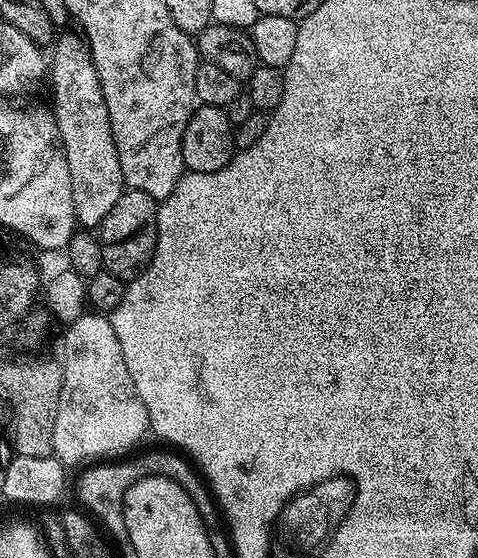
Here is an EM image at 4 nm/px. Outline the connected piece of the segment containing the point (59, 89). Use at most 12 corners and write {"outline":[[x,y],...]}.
{"outline":[[87,42],[51,44],[56,118],[77,224],[126,184]]}

